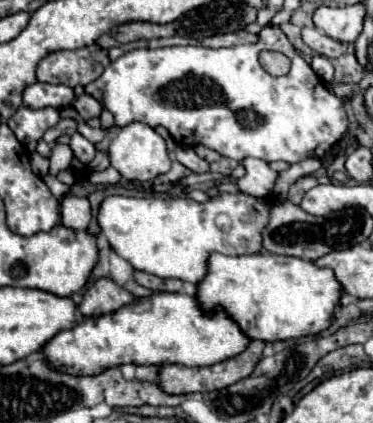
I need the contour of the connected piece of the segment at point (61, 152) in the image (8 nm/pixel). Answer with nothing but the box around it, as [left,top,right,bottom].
[49,144,73,176]

